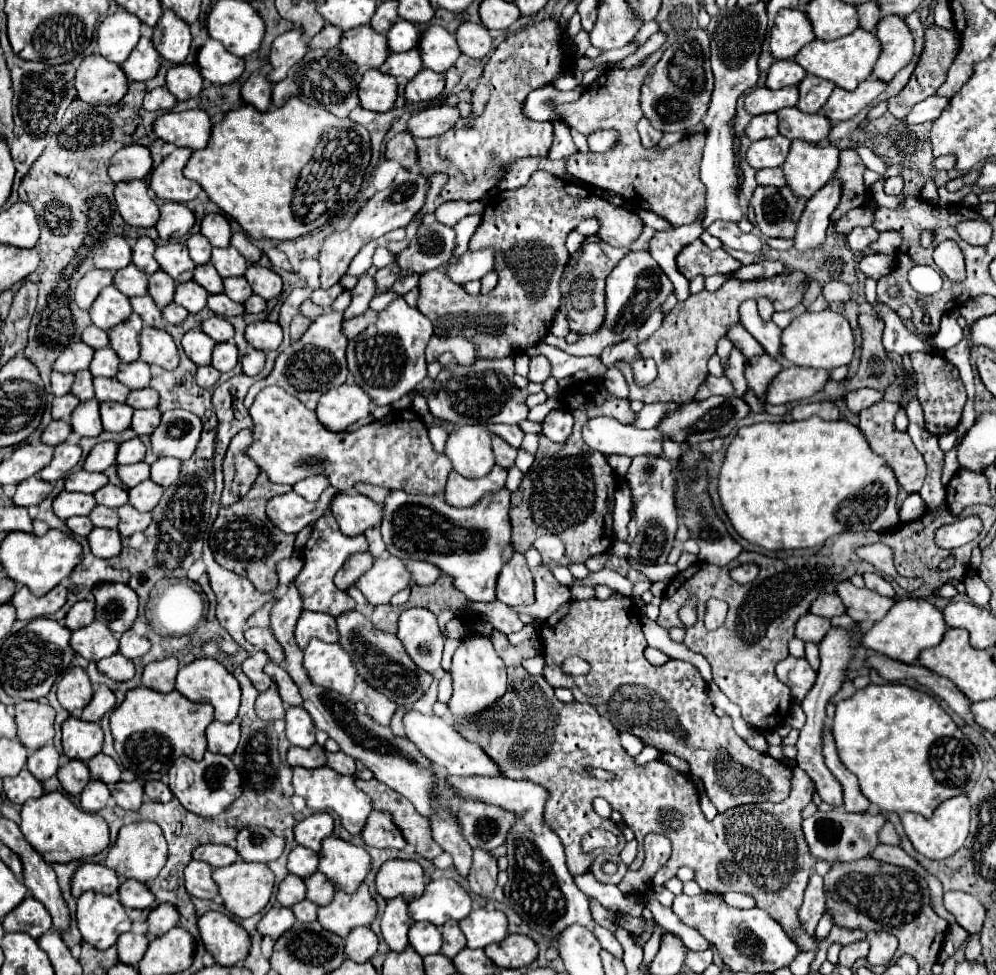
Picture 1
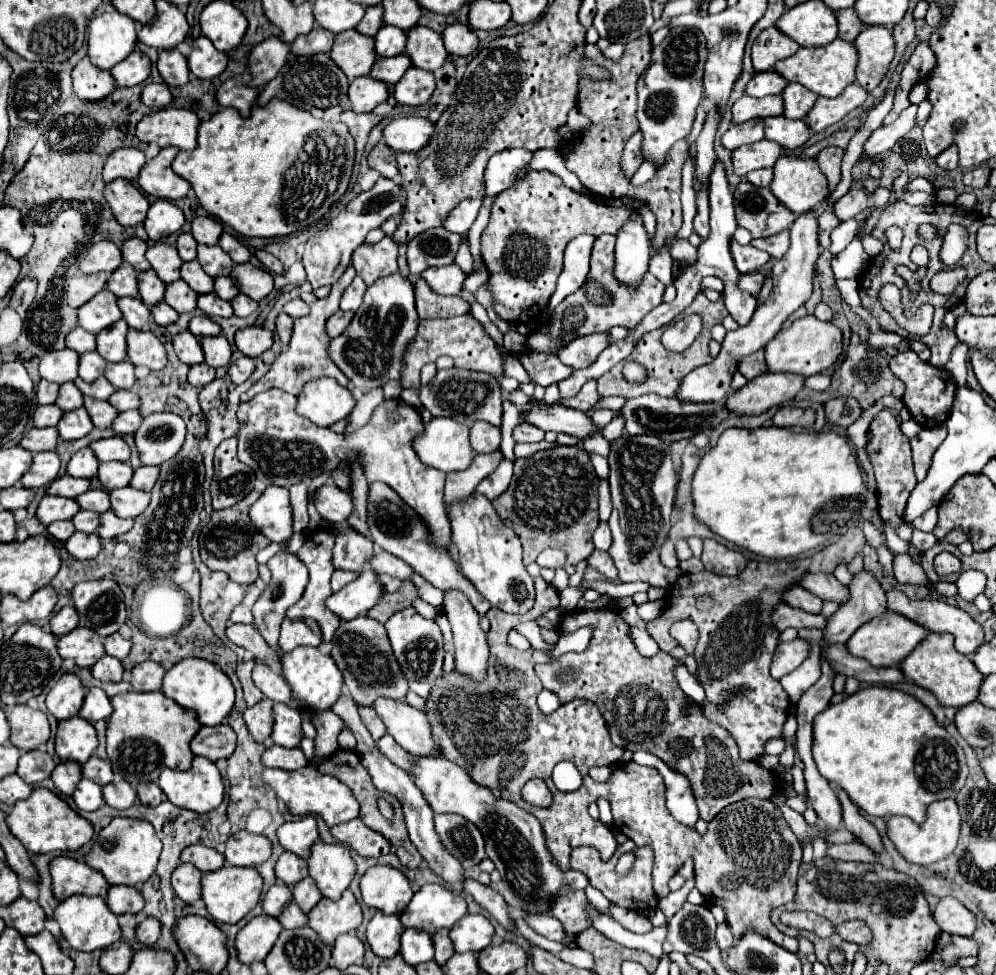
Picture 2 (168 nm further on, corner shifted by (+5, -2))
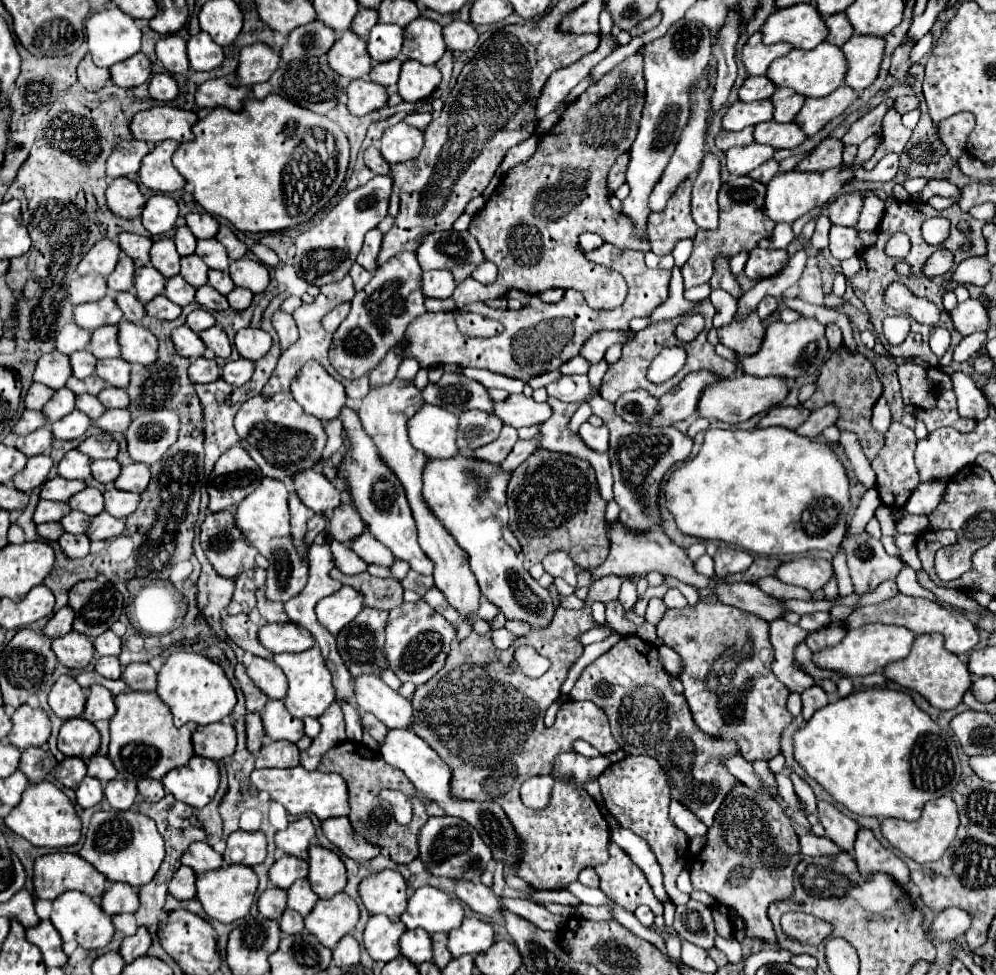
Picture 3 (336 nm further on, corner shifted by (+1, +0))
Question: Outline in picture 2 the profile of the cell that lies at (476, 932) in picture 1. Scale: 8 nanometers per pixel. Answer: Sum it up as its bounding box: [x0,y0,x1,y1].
[450,915,494,953]

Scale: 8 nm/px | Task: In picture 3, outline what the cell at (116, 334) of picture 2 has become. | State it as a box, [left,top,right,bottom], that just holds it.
[90,325,120,359]

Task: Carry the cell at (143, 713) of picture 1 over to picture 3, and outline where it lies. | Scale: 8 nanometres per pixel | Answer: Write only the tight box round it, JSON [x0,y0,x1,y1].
[110,691,198,781]

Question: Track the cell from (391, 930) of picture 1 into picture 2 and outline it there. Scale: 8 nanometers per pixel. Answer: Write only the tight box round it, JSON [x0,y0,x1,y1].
[366,911,404,959]

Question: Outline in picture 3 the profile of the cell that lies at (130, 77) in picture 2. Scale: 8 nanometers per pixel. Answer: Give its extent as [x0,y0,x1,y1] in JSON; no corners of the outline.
[110,53,152,89]

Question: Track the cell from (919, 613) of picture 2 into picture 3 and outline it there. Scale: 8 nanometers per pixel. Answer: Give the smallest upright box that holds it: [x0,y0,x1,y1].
[846,593,980,655]

